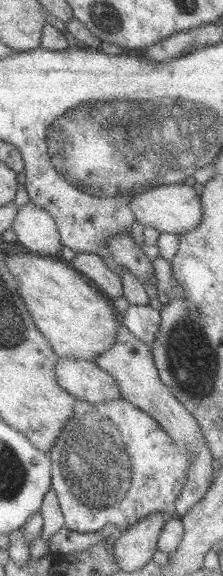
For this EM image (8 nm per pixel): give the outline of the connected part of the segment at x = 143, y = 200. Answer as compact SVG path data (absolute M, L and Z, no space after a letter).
M187 182L168 183L168 185L157 186L154 190L143 191L132 199L132 208L136 210L139 221L145 226L153 226L163 233L168 232L182 236L188 231L200 228L204 222L204 200L202 194L188 186Z

